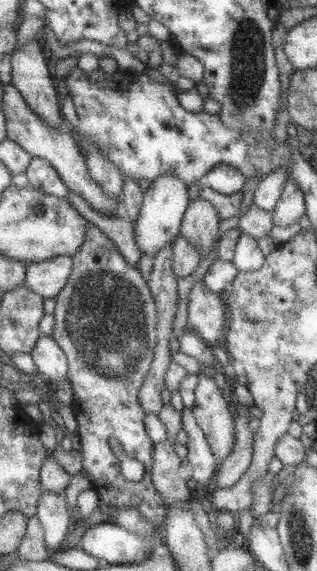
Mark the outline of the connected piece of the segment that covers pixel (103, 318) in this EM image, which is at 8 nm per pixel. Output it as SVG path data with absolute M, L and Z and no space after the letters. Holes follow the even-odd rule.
M91 224L85 245L73 256L75 263L69 284L57 298L55 333L53 338L65 350L70 364L69 380L74 391L75 402L72 406L78 416L78 435L81 439L84 455L84 471L92 475L94 488L100 499L108 506L133 507L145 519L161 529L167 515L167 505L154 484L154 453L156 443L147 435L145 415L139 394L145 384L155 360L155 348L158 344L159 313L155 297L148 279L128 263L125 255L111 238L107 238L101 227ZM116 438L126 455L143 463L145 472L142 480L129 481L121 473L121 459L115 455L109 439Z

